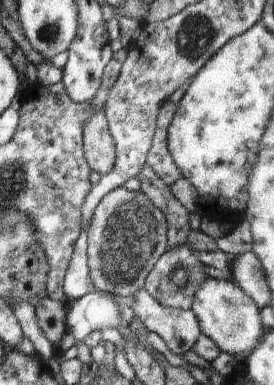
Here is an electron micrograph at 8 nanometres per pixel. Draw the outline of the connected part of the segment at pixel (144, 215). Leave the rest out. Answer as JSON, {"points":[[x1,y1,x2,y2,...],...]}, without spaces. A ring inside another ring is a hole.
{"points":[[120,186,108,192,95,207,87,229,87,262,98,291,114,296,134,295,167,249,167,221,160,208,138,191]]}

